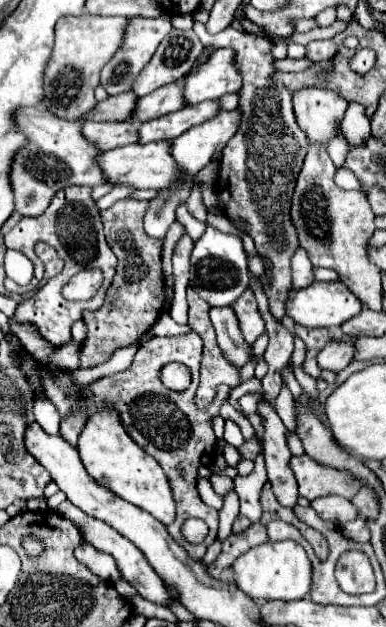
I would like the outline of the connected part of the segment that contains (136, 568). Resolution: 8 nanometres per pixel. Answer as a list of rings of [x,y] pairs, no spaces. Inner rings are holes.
[[[65,500],[65,502],[59,504],[59,514],[65,516],[65,518],[69,518],[69,520],[73,520],[75,524],[79,524],[79,526],[81,526],[81,532],[83,532],[83,536],[85,536],[85,540],[87,540],[91,546],[95,546],[95,548],[99,548],[99,550],[111,554],[111,556],[115,558],[117,568],[121,570],[123,578],[125,578],[131,586],[135,586],[137,592],[139,592],[145,600],[151,600],[151,602],[155,602],[155,604],[159,604],[159,606],[169,606],[169,602],[175,600],[173,596],[169,596],[169,592],[167,592],[163,580],[157,576],[157,572],[155,572],[153,566],[147,562],[147,558],[143,556],[143,552],[141,552],[131,540],[127,540],[125,536],[121,536],[121,534],[119,534],[117,530],[113,530],[109,524],[105,524],[105,522],[101,522],[101,520],[95,520],[95,518],[91,518],[91,516],[87,516],[87,514],[83,514],[83,512],[81,512],[77,506],[73,506],[69,500]]]

